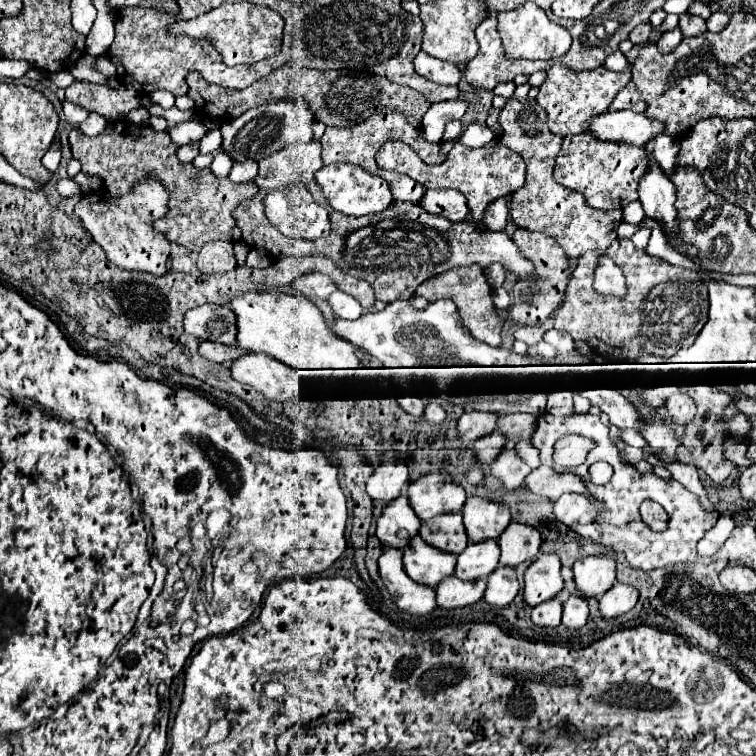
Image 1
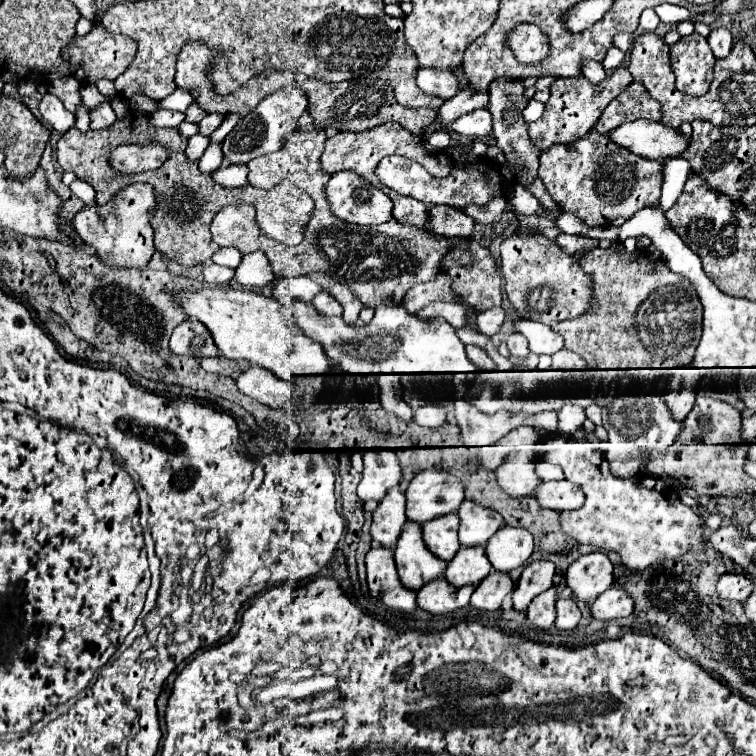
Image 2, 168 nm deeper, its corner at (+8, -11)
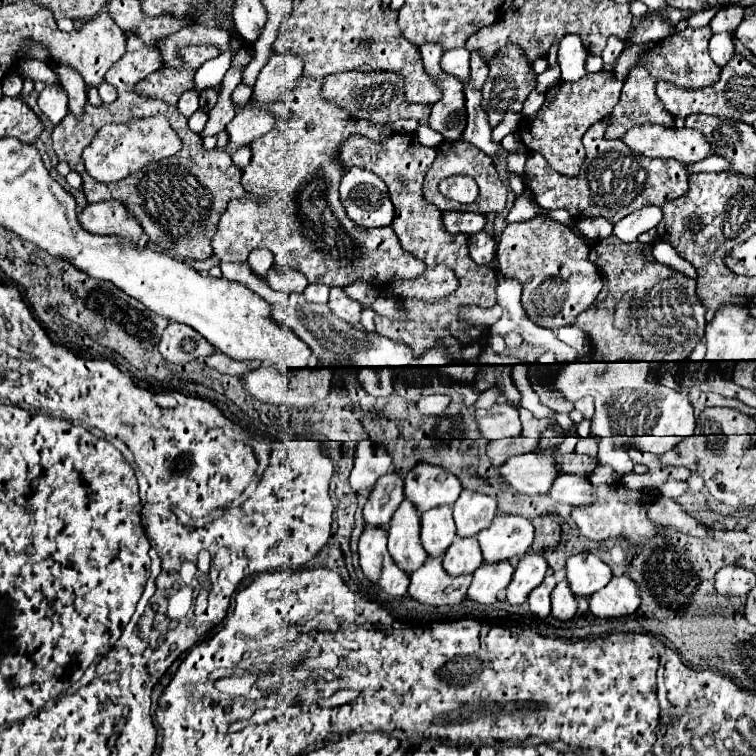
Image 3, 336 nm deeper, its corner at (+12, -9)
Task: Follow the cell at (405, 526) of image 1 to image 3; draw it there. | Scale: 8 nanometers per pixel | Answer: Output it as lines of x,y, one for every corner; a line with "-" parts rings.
388,472
384,478
378,478
366,506
364,506
364,520
374,528
388,530
392,514
404,500
404,482
402,476
396,472

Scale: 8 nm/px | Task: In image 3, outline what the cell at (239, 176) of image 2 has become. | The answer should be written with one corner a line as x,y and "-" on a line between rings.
244,146
244,150
236,150
236,152
232,154
232,162
234,162
234,166
238,166
240,170
244,170
244,168
248,166
248,162
250,162
250,148

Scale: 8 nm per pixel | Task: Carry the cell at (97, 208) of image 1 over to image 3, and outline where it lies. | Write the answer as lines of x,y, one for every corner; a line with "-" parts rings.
106,200
100,204
88,204
78,214
80,226
92,234
102,236
122,236
132,244
138,244
140,236
144,234
142,226
132,218
126,206
118,200

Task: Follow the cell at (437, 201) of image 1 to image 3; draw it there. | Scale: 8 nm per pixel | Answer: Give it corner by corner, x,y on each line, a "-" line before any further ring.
444,212
442,214
442,224
450,234
476,234
484,228
486,218
476,212

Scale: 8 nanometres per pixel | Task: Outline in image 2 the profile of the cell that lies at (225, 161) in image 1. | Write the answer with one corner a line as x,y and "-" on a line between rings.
210,142
208,148
206,148
206,152
204,152
202,158
200,158
198,168
200,168
202,172
214,172
214,170
220,168
220,164
222,164
222,144

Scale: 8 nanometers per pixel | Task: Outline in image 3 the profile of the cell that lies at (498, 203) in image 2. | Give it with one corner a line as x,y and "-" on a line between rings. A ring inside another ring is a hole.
444,140
438,148
436,148
436,162
432,164
432,168
428,170
426,178
424,178
424,198
432,204
436,204
442,212
446,210
456,210
456,212
462,212
462,210
470,210
470,212
478,212
478,214
498,214
504,210
504,204
506,204
506,196
508,196
508,184
504,180
500,180
500,174
496,172
496,168
492,166
492,158
488,158
486,154
482,154
476,146
464,142
464,140
456,140
456,142
450,142
450,140
-
460,172
466,172
468,176
472,176
480,188
480,196
474,204
460,204
460,202
452,202
448,198
444,198
438,190
438,182
444,178
444,176
454,176
454,174
460,174

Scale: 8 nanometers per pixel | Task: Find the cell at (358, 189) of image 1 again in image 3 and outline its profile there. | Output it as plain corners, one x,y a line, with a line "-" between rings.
350,168
340,180
340,204
352,222
364,228
388,226
394,208
386,184
364,168

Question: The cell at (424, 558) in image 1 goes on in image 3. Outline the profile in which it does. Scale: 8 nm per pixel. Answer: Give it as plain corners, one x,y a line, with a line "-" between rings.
404,500
400,510
396,510
392,516
388,530
388,550
398,568
406,574
412,574
428,560
428,554
420,544
420,514
408,500

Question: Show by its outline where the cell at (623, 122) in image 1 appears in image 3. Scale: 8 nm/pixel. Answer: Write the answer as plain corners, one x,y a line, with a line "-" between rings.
642,124
630,128
622,142
626,142
634,152
648,158
674,158
684,164
698,162
710,156
710,146
706,138
692,128
664,128
656,124

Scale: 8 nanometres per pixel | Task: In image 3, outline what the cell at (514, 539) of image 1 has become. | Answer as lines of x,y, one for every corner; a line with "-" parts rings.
498,514
488,530
482,530
476,540
480,542
484,562
504,562
516,556
524,556
532,544
534,526
512,514

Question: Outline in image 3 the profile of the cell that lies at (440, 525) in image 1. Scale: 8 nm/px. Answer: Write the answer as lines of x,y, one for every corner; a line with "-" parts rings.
440,506
422,514
422,546
428,556
442,556
454,538
452,506

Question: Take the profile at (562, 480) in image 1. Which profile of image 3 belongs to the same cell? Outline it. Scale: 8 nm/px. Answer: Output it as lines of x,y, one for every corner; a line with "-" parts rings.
560,474
552,488
548,490
548,496
556,502
564,502
570,506
582,506
588,502
588,490
592,490
592,484
586,476
576,474

